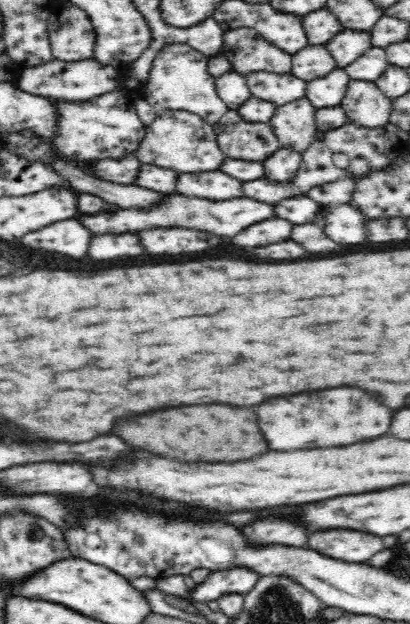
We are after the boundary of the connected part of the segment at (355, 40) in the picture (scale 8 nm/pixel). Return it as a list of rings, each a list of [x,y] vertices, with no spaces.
[[[344,29],[326,44],[331,50],[331,56],[337,60],[339,68],[345,68],[347,64],[351,64],[355,58],[359,58],[365,50],[373,46],[370,32],[351,29]]]

